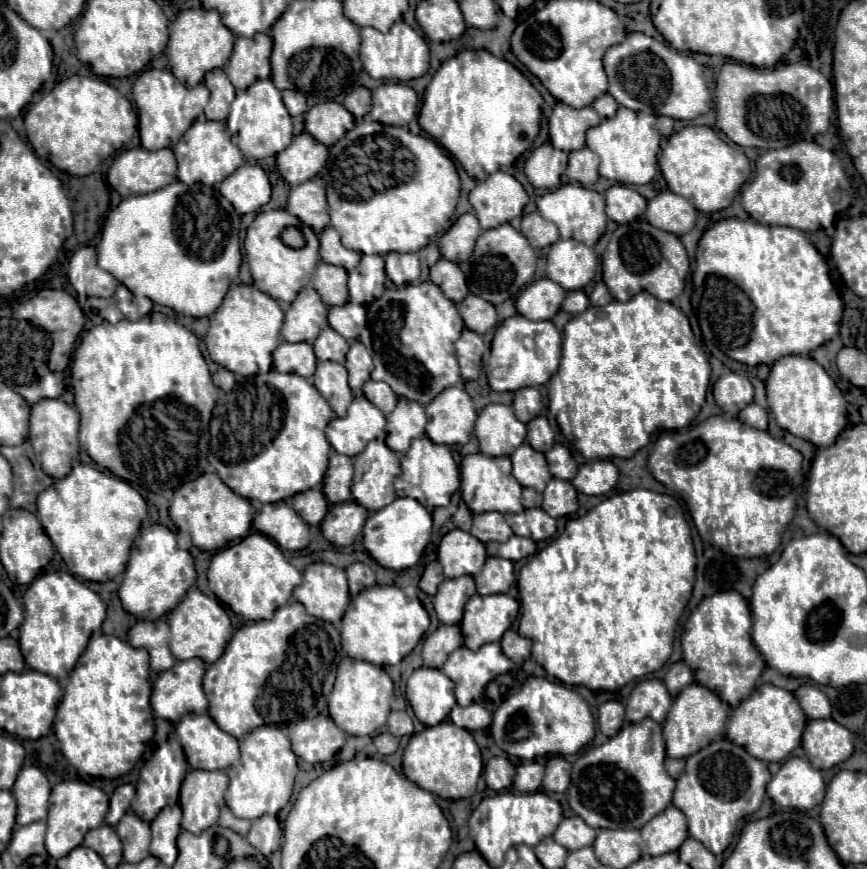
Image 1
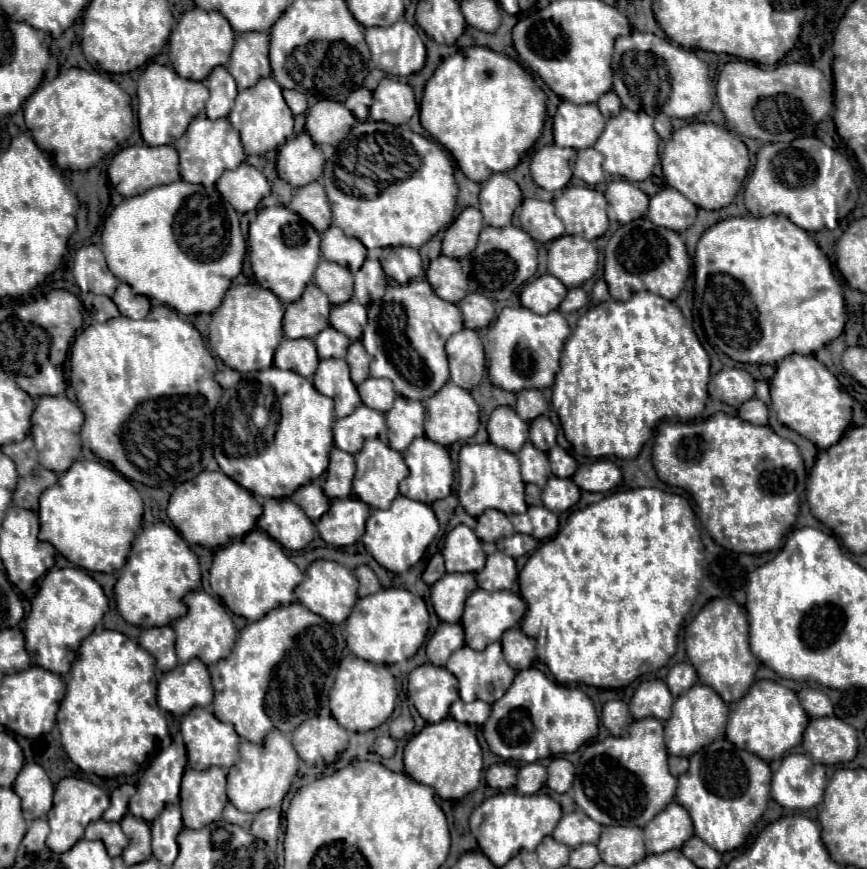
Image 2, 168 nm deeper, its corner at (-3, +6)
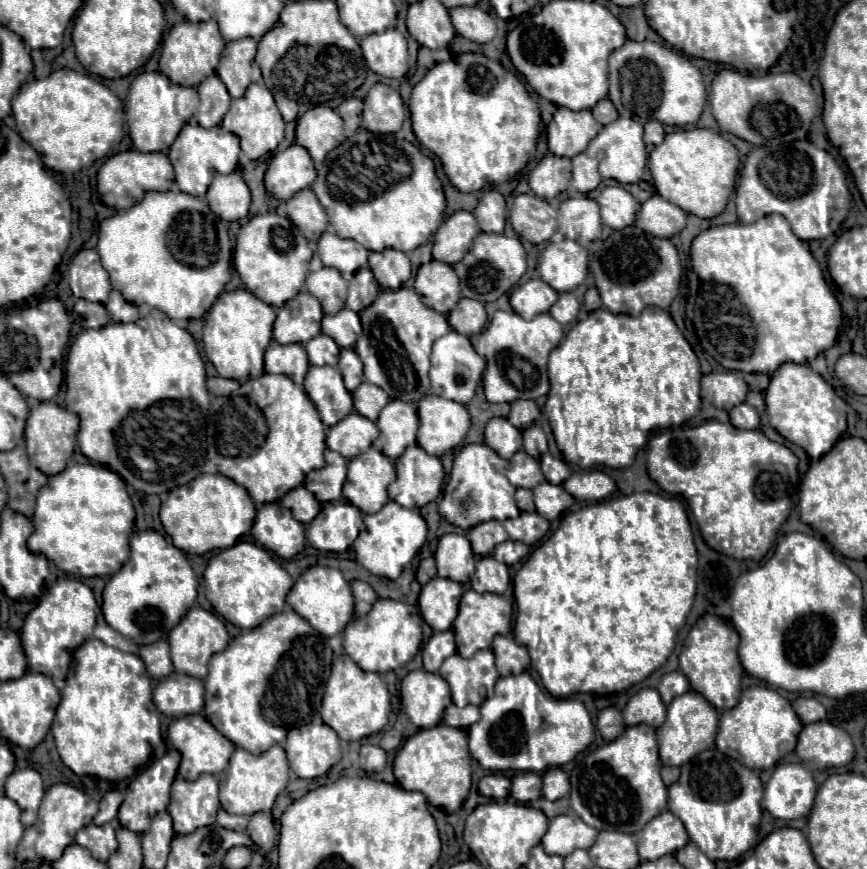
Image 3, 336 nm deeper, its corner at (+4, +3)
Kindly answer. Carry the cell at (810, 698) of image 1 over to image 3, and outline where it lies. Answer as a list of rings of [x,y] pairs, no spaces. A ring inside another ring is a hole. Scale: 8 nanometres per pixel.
[[[796,698],[792,702],[802,724],[812,724],[816,720],[826,720],[826,710],[816,698]]]

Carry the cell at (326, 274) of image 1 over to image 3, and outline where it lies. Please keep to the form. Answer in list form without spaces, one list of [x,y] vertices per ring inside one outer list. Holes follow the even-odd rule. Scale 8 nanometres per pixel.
[[[322,268],[306,278],[306,290],[320,300],[324,314],[340,312],[346,302],[346,288],[346,280],[334,268]]]

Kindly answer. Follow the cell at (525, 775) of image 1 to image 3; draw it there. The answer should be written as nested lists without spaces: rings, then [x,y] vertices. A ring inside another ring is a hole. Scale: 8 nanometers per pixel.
[[[520,772],[512,780],[512,798],[518,802],[534,802],[540,798],[542,778],[536,772]]]

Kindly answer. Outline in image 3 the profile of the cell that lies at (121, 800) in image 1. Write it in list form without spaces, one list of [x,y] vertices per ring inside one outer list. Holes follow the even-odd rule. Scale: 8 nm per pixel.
[[[118,790],[106,792],[106,794],[102,796],[102,800],[100,800],[100,812],[94,816],[94,822],[102,826],[102,824],[114,820],[114,818],[116,818],[116,812],[118,812],[118,808],[120,808],[120,804],[122,804],[122,800],[124,800],[122,792],[118,792]]]

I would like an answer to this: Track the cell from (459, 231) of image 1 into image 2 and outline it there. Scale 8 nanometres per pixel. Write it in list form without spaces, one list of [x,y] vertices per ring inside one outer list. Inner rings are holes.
[[[475,207],[463,209],[455,223],[443,235],[443,255],[455,259],[469,255],[477,245],[481,229],[483,229],[481,211]]]

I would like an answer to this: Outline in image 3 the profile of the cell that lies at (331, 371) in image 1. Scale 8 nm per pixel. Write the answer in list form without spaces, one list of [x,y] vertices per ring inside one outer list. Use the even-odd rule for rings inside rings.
[[[310,366],[304,390],[308,392],[310,400],[316,404],[320,418],[328,428],[338,424],[344,416],[348,416],[354,410],[352,396],[344,388],[338,368]]]

